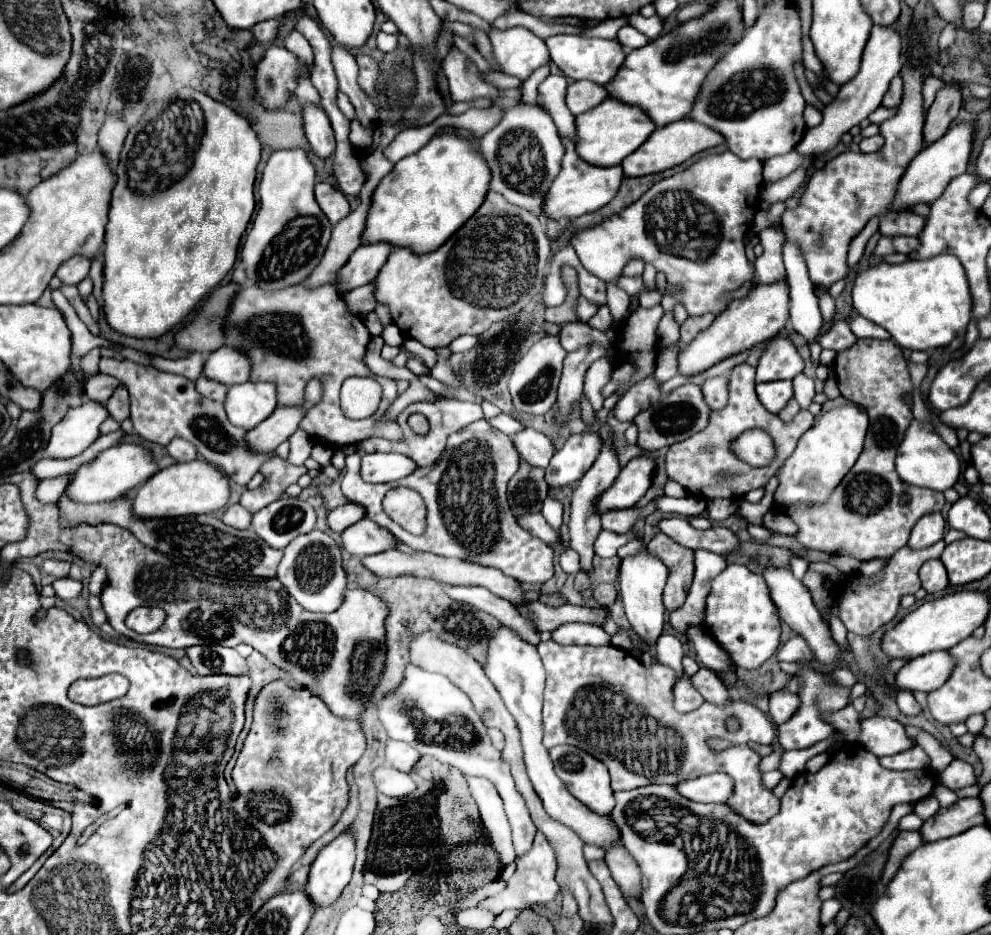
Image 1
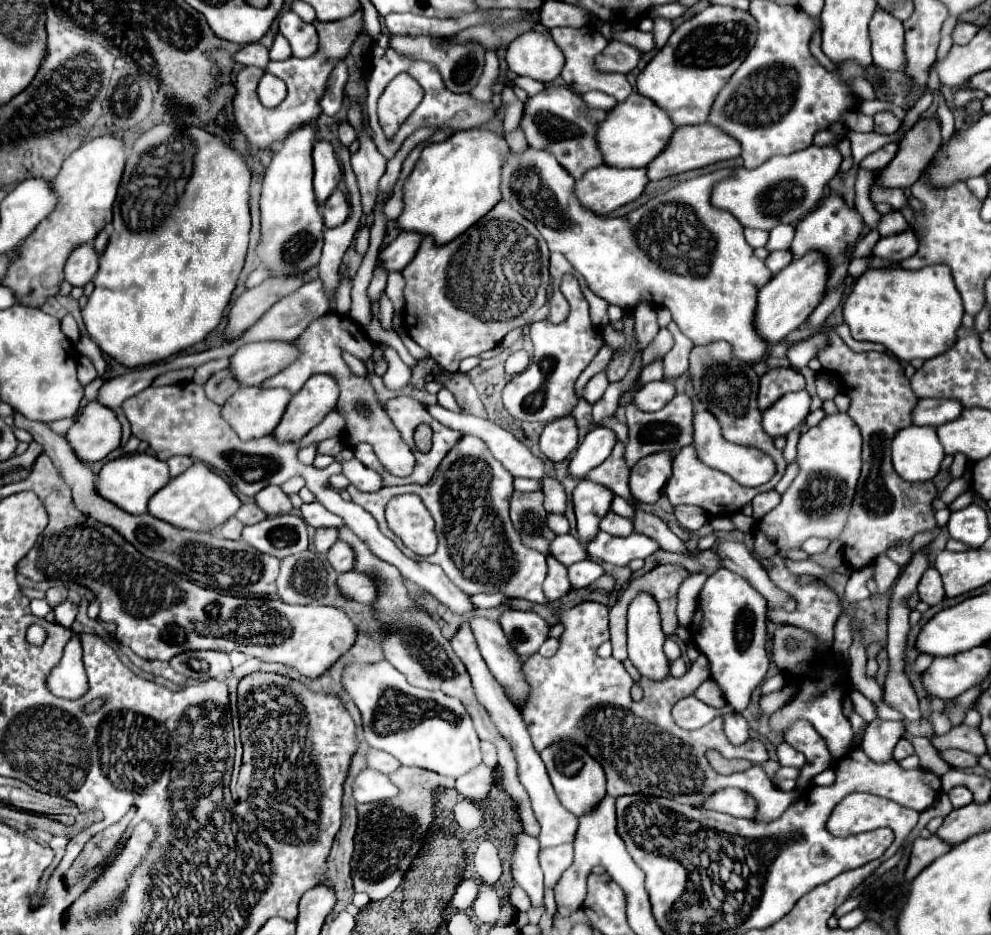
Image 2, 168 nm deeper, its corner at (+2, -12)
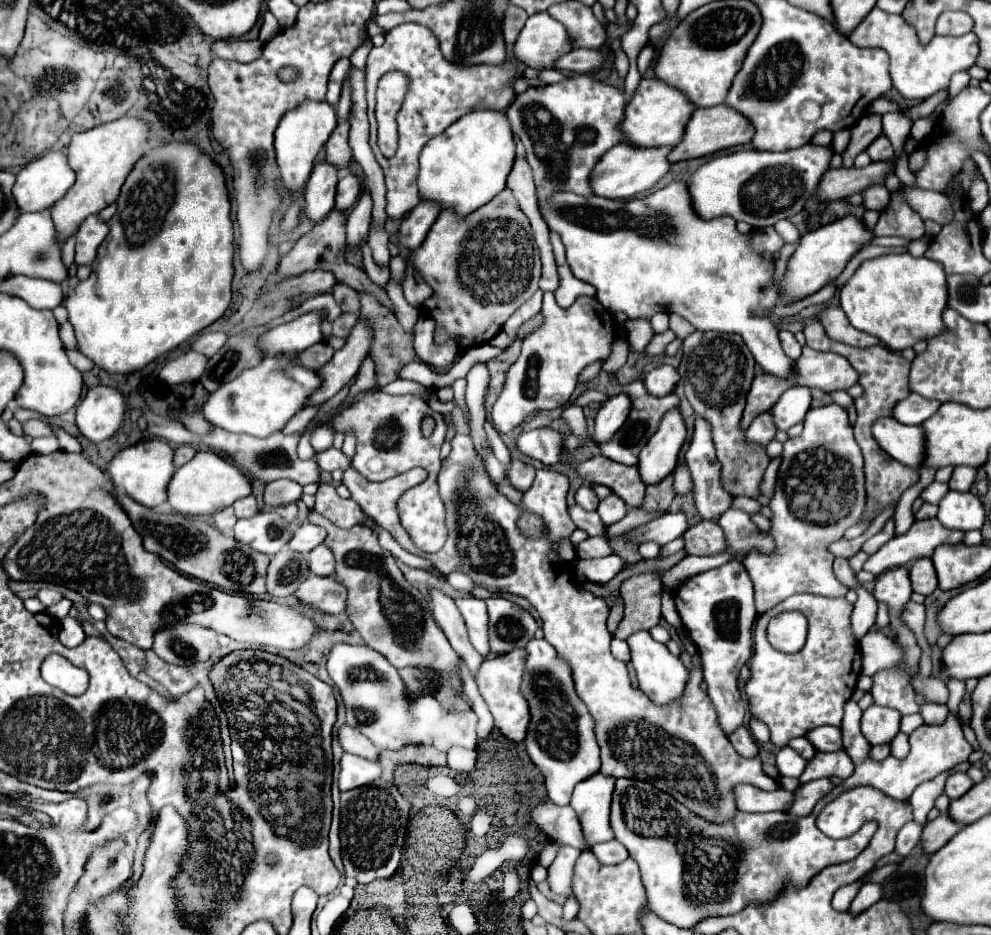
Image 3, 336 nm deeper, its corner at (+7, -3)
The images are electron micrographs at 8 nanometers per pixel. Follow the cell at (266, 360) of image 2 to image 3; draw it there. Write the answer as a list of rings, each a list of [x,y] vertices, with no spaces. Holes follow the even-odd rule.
[[[309,311],[299,315],[297,319],[277,325],[267,331],[265,339],[261,341],[261,347],[273,355],[273,353],[291,353],[291,351],[305,351],[313,343],[323,341],[321,333],[321,321],[325,319],[327,311]]]

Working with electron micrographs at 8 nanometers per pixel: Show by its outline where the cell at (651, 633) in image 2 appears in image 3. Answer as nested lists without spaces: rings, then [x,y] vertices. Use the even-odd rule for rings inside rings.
[[[637,631],[627,639],[629,647],[631,647],[631,663],[637,671],[637,679],[639,679],[639,689],[655,703],[655,705],[669,705],[677,699],[683,697],[685,693],[685,685],[689,681],[689,671],[685,669],[685,665],[681,663],[679,657],[671,655],[669,649],[663,643],[657,643],[649,631]]]

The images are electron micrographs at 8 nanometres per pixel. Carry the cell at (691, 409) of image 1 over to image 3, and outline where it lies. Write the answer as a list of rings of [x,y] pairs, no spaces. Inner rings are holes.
[[[633,381],[629,385],[623,385],[623,393],[627,393],[633,401],[633,409],[625,421],[625,425],[617,431],[617,435],[613,435],[613,439],[609,439],[609,443],[601,443],[601,453],[617,463],[623,463],[623,465],[637,465],[637,459],[639,459],[639,451],[643,449],[643,443],[649,441],[649,437],[657,431],[657,425],[661,421],[661,417],[669,411],[669,409],[677,409],[679,407],[679,397],[675,393],[669,393],[665,397],[651,397],[645,387],[641,385],[641,381]]]

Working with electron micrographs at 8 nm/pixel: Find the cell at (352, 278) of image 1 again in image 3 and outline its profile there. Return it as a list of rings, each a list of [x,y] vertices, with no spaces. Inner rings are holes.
[[[419,203],[403,221],[399,231],[399,241],[403,247],[417,249],[425,235],[429,233],[429,227],[435,223],[435,217],[441,213],[441,207],[437,203]]]

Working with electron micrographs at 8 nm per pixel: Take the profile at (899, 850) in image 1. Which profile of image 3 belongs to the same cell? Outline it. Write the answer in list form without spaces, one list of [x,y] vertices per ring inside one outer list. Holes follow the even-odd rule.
[[[941,813],[937,819],[933,819],[933,821],[929,821],[925,825],[923,837],[921,837],[921,845],[929,855],[933,855],[935,851],[939,851],[961,829],[963,829],[961,823],[955,823],[953,819],[949,819],[947,813]]]

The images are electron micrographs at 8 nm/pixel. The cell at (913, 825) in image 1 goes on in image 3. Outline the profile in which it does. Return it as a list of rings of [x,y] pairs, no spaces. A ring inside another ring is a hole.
[[[969,761],[959,763],[959,765],[955,765],[953,769],[949,769],[949,771],[941,773],[941,775],[937,775],[935,779],[925,781],[923,785],[919,785],[909,799],[909,804],[913,809],[913,819],[915,819],[917,823],[925,825],[925,823],[927,823],[927,813],[929,813],[929,811],[931,811],[931,809],[934,807],[935,799],[937,799],[937,797],[944,792],[947,777],[949,777],[951,773],[967,771],[969,767],[971,767],[971,763],[969,763]]]

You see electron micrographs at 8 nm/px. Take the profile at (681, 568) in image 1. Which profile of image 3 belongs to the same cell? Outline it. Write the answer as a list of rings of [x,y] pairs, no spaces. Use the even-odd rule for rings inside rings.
[[[657,573],[635,575],[619,587],[625,601],[625,615],[613,637],[627,639],[629,635],[651,629],[661,619],[661,577]]]

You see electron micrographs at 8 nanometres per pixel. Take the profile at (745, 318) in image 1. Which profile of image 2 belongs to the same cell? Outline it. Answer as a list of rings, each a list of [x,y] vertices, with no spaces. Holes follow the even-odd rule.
[[[810,252],[810,256],[806,254],[804,258],[788,264],[782,272],[778,272],[758,292],[758,304],[754,310],[756,332],[768,344],[776,344],[776,342],[784,340],[792,330],[800,328],[804,324],[804,320],[812,314],[812,310],[818,306],[818,302],[822,300],[822,292],[824,292],[824,286],[828,280],[826,274],[828,274],[826,260],[816,252]]]

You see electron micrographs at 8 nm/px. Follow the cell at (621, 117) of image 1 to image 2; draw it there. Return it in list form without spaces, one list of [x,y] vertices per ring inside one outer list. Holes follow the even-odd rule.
[[[634,92],[624,102],[616,104],[598,124],[596,144],[604,156],[604,164],[614,164],[614,168],[644,168],[664,150],[674,130],[674,124],[662,108]]]

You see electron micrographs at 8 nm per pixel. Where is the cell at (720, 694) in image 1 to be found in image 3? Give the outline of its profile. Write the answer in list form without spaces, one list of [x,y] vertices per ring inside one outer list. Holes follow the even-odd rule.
[[[739,727],[731,737],[729,737],[731,745],[737,749],[739,755],[743,757],[757,757],[759,755],[759,747],[755,743],[755,739],[751,737],[751,733],[745,727]]]

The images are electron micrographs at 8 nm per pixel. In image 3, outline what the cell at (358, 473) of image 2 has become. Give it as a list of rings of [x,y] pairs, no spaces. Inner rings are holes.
[[[335,447],[325,449],[325,451],[317,453],[315,457],[317,457],[317,465],[319,465],[319,469],[323,469],[323,471],[333,473],[335,469],[341,469],[341,471],[349,469],[349,459],[345,457],[343,451],[339,451],[339,449],[335,449]]]

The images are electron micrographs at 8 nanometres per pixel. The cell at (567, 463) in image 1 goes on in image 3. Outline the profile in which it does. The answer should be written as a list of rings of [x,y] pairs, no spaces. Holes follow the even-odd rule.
[[[625,393],[609,397],[603,403],[603,407],[597,411],[595,435],[593,435],[595,443],[601,445],[603,441],[609,441],[615,435],[615,431],[625,423],[629,411],[631,411],[631,403]]]

